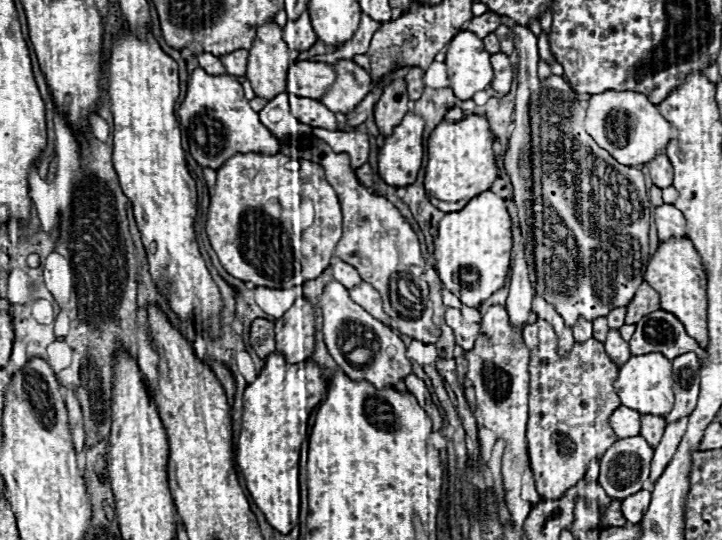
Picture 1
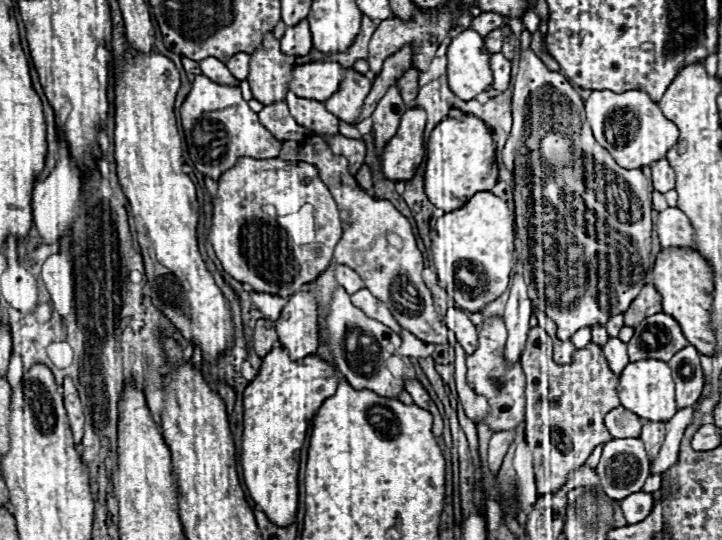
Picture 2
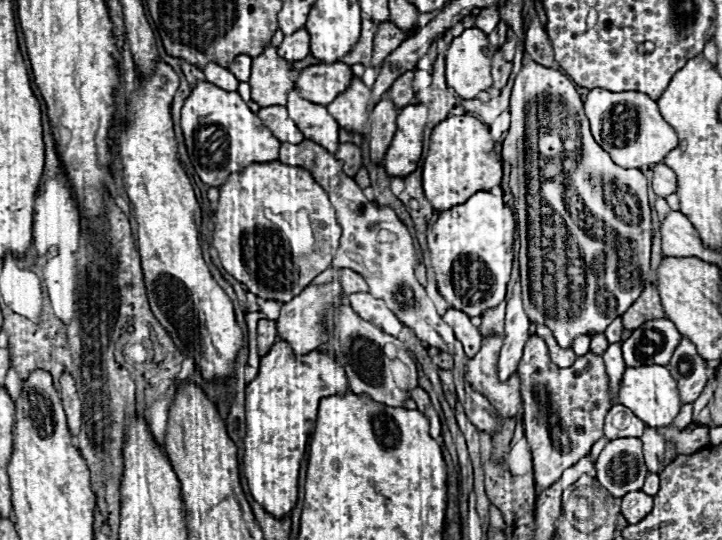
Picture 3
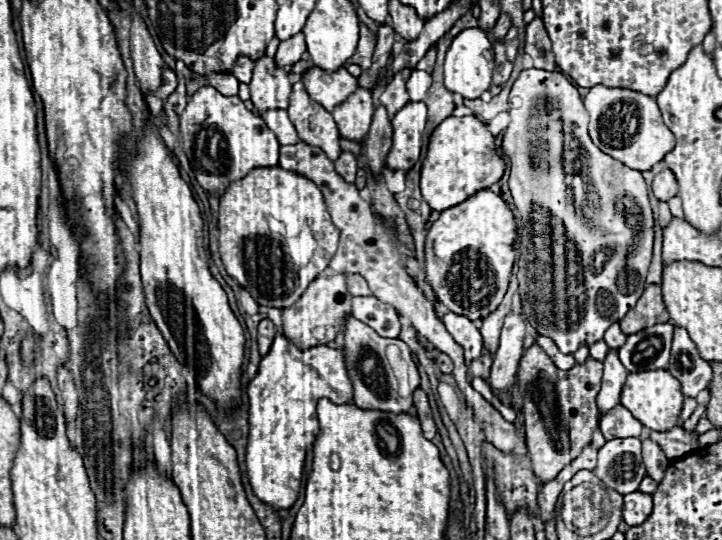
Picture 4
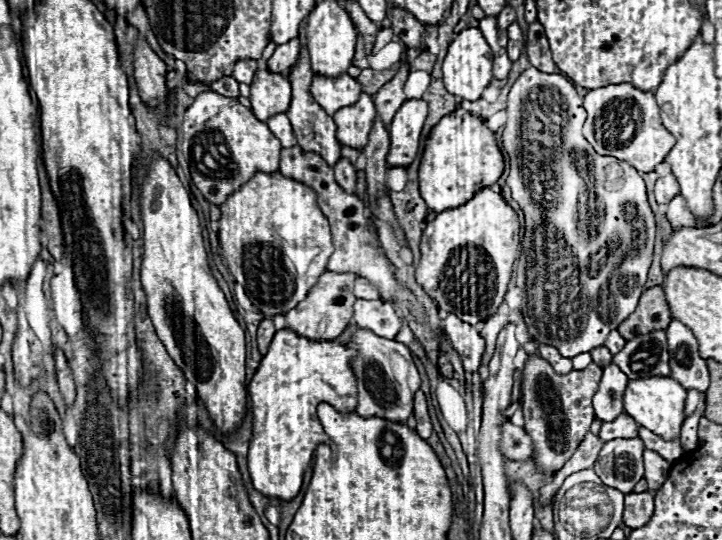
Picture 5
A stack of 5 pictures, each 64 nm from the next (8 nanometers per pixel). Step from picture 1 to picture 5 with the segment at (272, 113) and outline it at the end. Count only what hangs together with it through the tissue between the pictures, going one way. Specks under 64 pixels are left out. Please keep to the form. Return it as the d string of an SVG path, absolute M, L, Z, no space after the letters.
M276 114L270 120L266 120L266 124L268 124L270 132L282 142L284 148L296 146L296 138L294 138L294 132L292 132L292 126L290 126L286 114Z

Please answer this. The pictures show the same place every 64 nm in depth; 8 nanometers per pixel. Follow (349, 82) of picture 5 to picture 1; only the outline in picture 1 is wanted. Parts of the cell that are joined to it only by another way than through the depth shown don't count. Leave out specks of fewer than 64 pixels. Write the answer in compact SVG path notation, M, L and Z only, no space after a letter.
M294 62L288 70L286 92L302 98L320 100L334 84L336 72L324 62Z

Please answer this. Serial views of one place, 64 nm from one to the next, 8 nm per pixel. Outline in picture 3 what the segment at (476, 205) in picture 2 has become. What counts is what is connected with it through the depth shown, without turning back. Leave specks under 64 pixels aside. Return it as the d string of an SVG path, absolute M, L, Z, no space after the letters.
M486 190L476 192L464 204L440 212L438 220L428 230L428 250L436 274L436 288L442 294L442 298L450 304L450 308L458 308L460 312L466 312L470 318L474 318L482 316L486 310L498 306L504 300L514 262L514 232L516 220L512 210L504 204L500 196L494 196L492 192Z

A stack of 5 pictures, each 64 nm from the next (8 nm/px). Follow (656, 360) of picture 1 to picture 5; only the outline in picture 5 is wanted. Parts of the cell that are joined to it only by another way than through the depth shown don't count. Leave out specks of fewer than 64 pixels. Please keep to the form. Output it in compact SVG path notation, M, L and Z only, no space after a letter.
M660 376L630 380L628 388L624 392L626 412L640 426L662 436L664 440L676 440L680 436L680 426L686 418L684 416L684 400L686 400L686 388L682 388L674 378L660 378Z

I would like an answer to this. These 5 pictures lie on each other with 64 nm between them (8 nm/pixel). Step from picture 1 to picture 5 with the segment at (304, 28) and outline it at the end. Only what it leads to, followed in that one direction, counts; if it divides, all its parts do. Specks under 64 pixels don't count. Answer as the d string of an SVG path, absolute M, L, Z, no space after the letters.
M298 38L290 40L288 44L278 46L274 50L274 54L268 58L268 70L270 72L278 72L278 74L286 74L294 66L294 62L298 58L298 52L300 52Z

